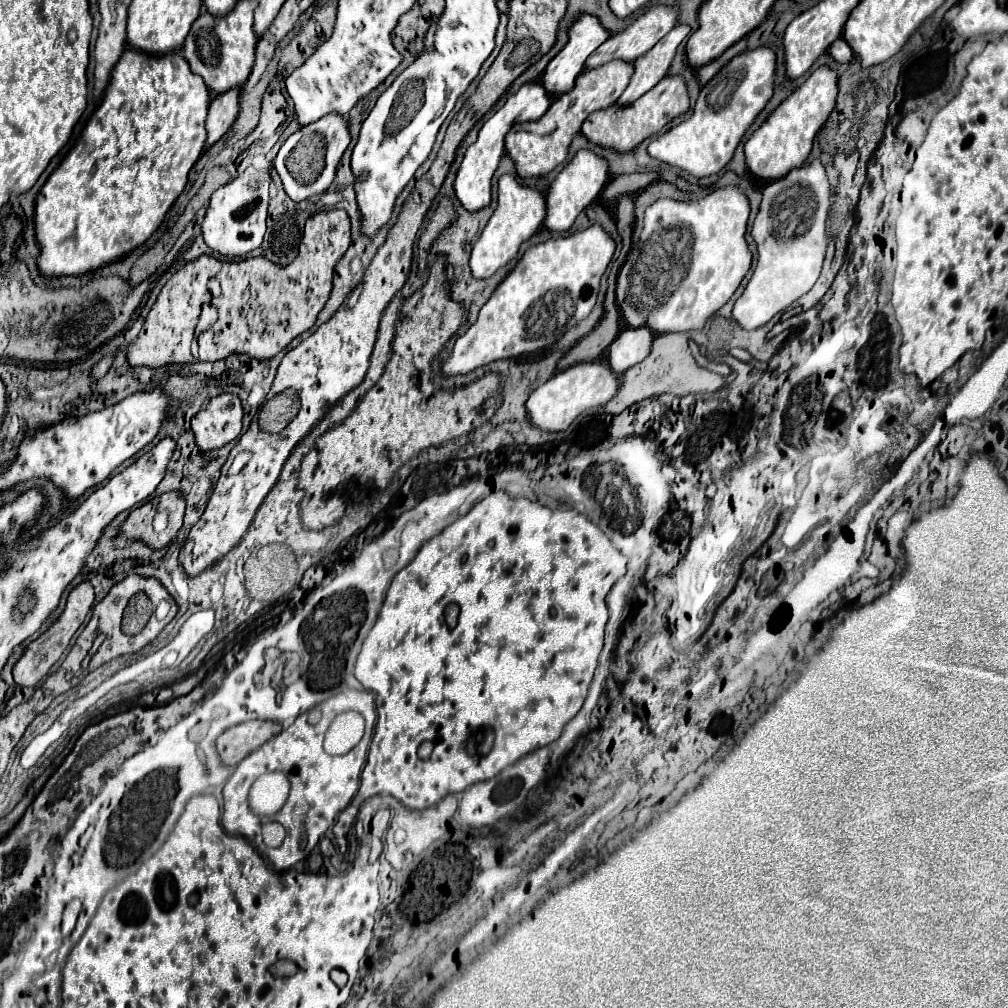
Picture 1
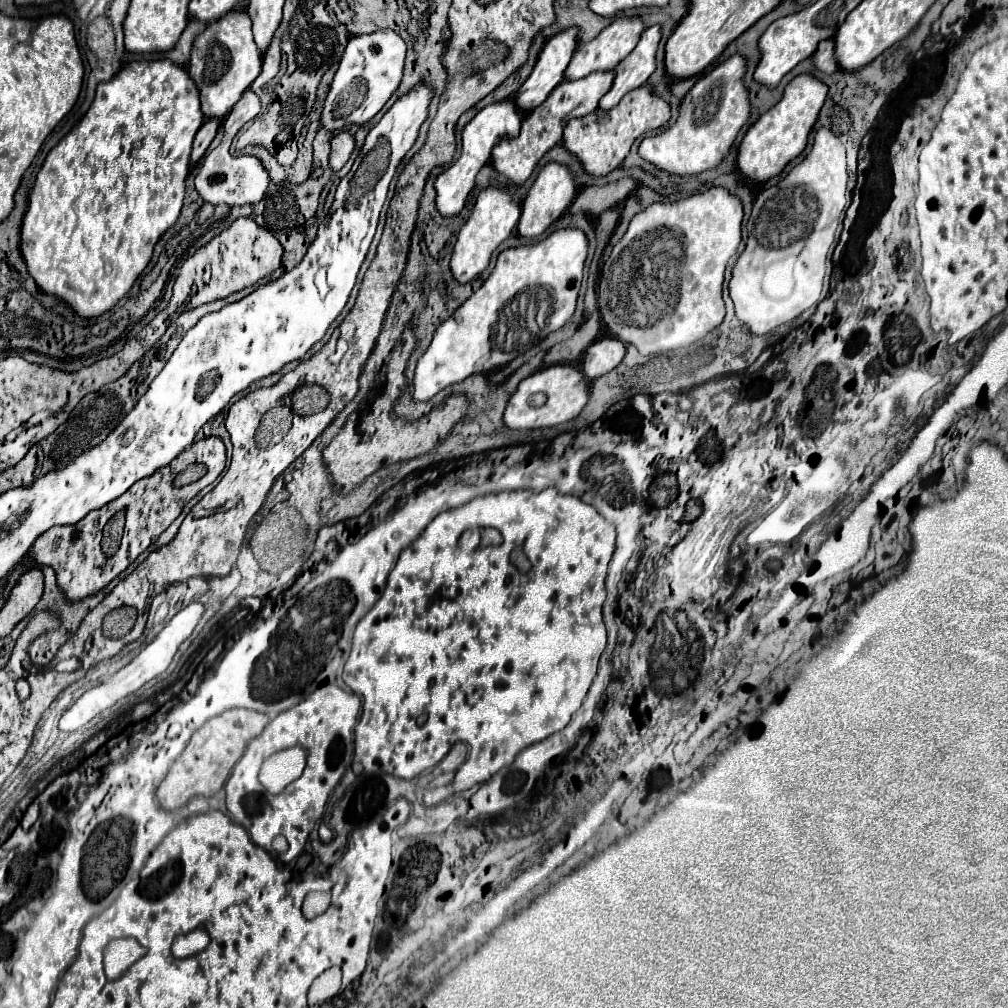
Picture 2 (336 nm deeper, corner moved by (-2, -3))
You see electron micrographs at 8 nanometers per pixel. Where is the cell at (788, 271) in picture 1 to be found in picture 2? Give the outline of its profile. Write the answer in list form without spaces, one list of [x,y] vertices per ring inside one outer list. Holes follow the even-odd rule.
[[[820,127],[814,135],[814,145],[806,159],[798,163],[780,183],[764,189],[756,197],[752,215],[748,219],[750,235],[744,251],[734,263],[730,279],[730,297],[736,305],[736,317],[746,323],[752,333],[772,333],[776,327],[790,323],[820,301],[826,255],[834,241],[840,213],[846,205],[846,181],[846,147],[830,129]]]

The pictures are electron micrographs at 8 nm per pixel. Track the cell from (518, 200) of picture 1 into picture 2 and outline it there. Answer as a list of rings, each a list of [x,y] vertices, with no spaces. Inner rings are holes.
[[[496,187],[482,189],[476,197],[472,215],[462,225],[458,239],[456,239],[456,245],[452,249],[452,259],[450,259],[452,277],[458,283],[468,283],[468,281],[476,279],[488,267],[494,249],[514,231],[518,219],[520,219],[520,205],[514,203],[508,193],[504,193]]]

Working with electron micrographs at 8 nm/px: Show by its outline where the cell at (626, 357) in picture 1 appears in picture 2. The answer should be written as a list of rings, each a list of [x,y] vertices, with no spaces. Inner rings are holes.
[[[602,337],[586,347],[582,373],[588,381],[594,381],[596,377],[614,369],[624,355],[626,355],[626,345],[622,341],[618,341],[616,337]]]

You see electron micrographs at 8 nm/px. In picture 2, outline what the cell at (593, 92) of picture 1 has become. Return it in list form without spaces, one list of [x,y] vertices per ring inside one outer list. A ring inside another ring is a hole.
[[[614,71],[590,73],[588,77],[582,77],[576,81],[562,81],[558,85],[558,89],[554,89],[550,93],[550,97],[538,109],[534,109],[532,113],[528,113],[524,117],[518,137],[506,139],[492,149],[494,169],[500,175],[504,175],[506,179],[510,179],[512,183],[522,185],[532,175],[532,171],[534,171],[536,163],[542,159],[542,155],[562,141],[562,131],[564,131],[566,123],[574,117],[582,117],[582,115],[588,115],[598,109],[598,101],[606,93],[606,89],[610,89],[612,81],[614,81]]]

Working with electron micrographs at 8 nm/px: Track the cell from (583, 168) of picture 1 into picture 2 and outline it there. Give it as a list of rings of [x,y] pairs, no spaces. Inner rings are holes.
[[[554,161],[546,163],[540,169],[536,181],[532,183],[526,199],[522,201],[522,215],[520,215],[520,221],[518,221],[518,235],[534,239],[540,233],[544,233],[570,207],[570,201],[574,199],[574,195],[576,195],[576,183],[574,183],[572,173],[560,163],[554,163]]]

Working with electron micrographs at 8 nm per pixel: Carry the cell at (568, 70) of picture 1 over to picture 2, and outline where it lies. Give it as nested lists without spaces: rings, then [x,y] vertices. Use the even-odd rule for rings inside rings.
[[[570,29],[566,33],[554,35],[550,43],[546,41],[530,77],[522,83],[522,87],[514,95],[514,105],[522,113],[528,113],[538,105],[542,105],[542,101],[546,101],[546,97],[554,91],[554,87],[562,83],[564,69],[568,67],[574,49],[576,41]]]

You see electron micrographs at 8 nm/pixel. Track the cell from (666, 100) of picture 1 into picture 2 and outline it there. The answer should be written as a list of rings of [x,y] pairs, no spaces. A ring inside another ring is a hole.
[[[638,87],[630,93],[626,93],[622,97],[622,101],[610,111],[596,109],[590,115],[572,119],[564,127],[562,145],[574,157],[578,157],[578,161],[582,163],[586,173],[600,177],[600,175],[608,175],[610,171],[614,171],[624,161],[632,143],[638,137],[642,137],[648,131],[656,131],[656,129],[664,127],[668,123],[668,119],[670,119],[668,103],[664,99],[656,97],[650,87]]]

